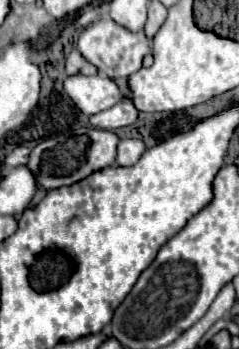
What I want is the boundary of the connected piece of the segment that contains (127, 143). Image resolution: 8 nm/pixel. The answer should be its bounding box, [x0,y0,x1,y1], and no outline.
[117,140,145,166]

